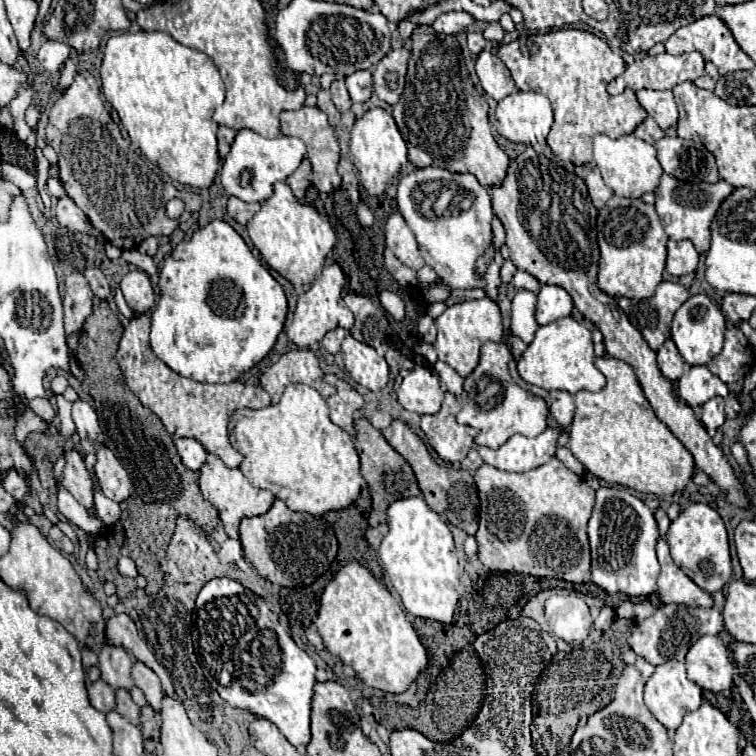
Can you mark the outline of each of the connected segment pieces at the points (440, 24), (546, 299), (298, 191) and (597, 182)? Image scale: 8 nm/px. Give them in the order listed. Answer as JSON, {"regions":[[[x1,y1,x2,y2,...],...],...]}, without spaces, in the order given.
{"regions":[[[447,12,433,22,433,28,437,34,459,34,473,24,475,24,475,18,467,12]],[[543,284,541,292,537,296,539,296,537,322,541,326,549,324,549,322,555,322,559,318,565,318,573,310,573,300,569,298,569,294,561,286]],[[305,158,303,162,301,162,301,166,287,178,287,184,291,186,291,190,293,190,293,194,297,196,297,198,303,198,305,196,305,190,309,188,309,176,311,176,311,164,309,164,309,160]],[[593,168,587,178,585,178,585,184,589,188,589,196,591,196,591,202,595,208,603,208,607,204,607,200,613,196,611,188,605,186,603,178,601,178,601,172,597,168]]]}

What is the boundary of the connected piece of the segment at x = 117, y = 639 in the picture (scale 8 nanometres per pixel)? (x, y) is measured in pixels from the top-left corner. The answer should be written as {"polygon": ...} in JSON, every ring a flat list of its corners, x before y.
{"polygon":[[115,614,115,616,111,616,111,618,105,622,105,636,107,636,107,642,109,642,109,644,117,644,117,646,123,646,123,648,131,650,133,656,135,656,139,662,143,662,145,666,149,666,149,668,161,678,161,684,163,684,165,694,173,696,171,676,169,676,167,670,157,662,153,650,151,650,151,648,147,646,147,642,139,636,135,622,133,622,127,614]]}

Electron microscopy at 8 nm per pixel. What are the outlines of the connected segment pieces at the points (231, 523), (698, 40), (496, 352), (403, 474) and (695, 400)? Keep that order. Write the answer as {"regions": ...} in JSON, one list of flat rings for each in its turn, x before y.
{"regions":[[[209,454,207,456,207,462,203,464,201,468,201,476,199,476,199,484,201,484,201,492,207,494,209,502,219,510,219,518,223,522,223,528,225,532,233,538,233,540,239,540,239,522,243,518,251,518,251,516,259,516,259,514,265,514,275,496,269,492,269,490,259,490,255,488,245,476,243,472,237,468,237,470,231,470,227,468,221,458,217,458,215,454]],[[705,16,705,18,695,20,693,24,683,26,673,36,669,36,669,40,665,42,665,52,673,54,673,56,679,56,679,54,685,54,691,50,701,52,707,62,713,62,719,68,721,76,729,74,729,72,737,72,737,70,753,70,755,68,755,62,739,48,731,30,717,16]],[[485,342,481,348,479,366,465,378,463,384,463,400,461,400,461,412,457,414,457,422,477,428,479,434,475,442,491,450,497,450,513,434,535,438,547,428,547,412,549,412,547,402,517,386,511,376,497,376,497,370,503,374,509,370,507,366,509,362,511,362,511,350,507,344]],[[365,418,355,420,355,430,357,430,355,448,357,448,359,458,361,458,361,474,369,484,369,492,371,492,371,500,373,500,369,524,379,526,387,518,387,508,391,502,419,496,421,490,417,486,417,478,413,474,411,466,407,464,407,460,399,452,395,452,393,446,389,446,389,442,383,438,383,434,377,428,373,428,369,420,365,420]],[[691,366,691,370,677,382,677,392,697,414,707,400,715,396,725,398,729,394,727,386,715,374,711,374,707,366]]]}

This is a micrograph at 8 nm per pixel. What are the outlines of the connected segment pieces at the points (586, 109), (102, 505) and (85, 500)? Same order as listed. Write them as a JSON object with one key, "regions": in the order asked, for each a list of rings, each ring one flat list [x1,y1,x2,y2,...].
{"regions":[[[557,30,549,34,521,36,511,44,503,44,497,54,511,70,519,90,535,90,549,98,555,122,549,130,547,144,555,156,569,160,575,166,591,162,591,140,597,134,621,138,631,134,647,116,633,90,625,89,619,96,607,92,607,84,623,74,626,63,605,40,591,32]],[[95,492,95,506,97,506,97,516,103,520,105,526,111,526,119,520,119,504,103,496,103,492]],[[65,450,65,468,61,476,61,486,69,490,79,504,87,510,93,506,93,482,83,464,83,456,77,450]]]}

